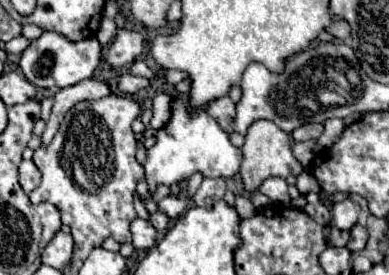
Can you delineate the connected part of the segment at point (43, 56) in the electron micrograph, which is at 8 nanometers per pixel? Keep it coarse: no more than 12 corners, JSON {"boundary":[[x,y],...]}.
{"boundary":[[44,32],[18,66],[38,88],[92,78],[102,46]]}

